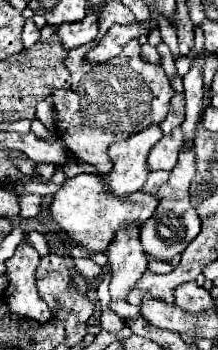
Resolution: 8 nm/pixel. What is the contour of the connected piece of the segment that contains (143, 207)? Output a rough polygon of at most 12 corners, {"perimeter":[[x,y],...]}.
{"perimeter":[[101,176],[67,178],[49,218],[73,246],[105,252],[141,228],[157,196],[111,196]]}

